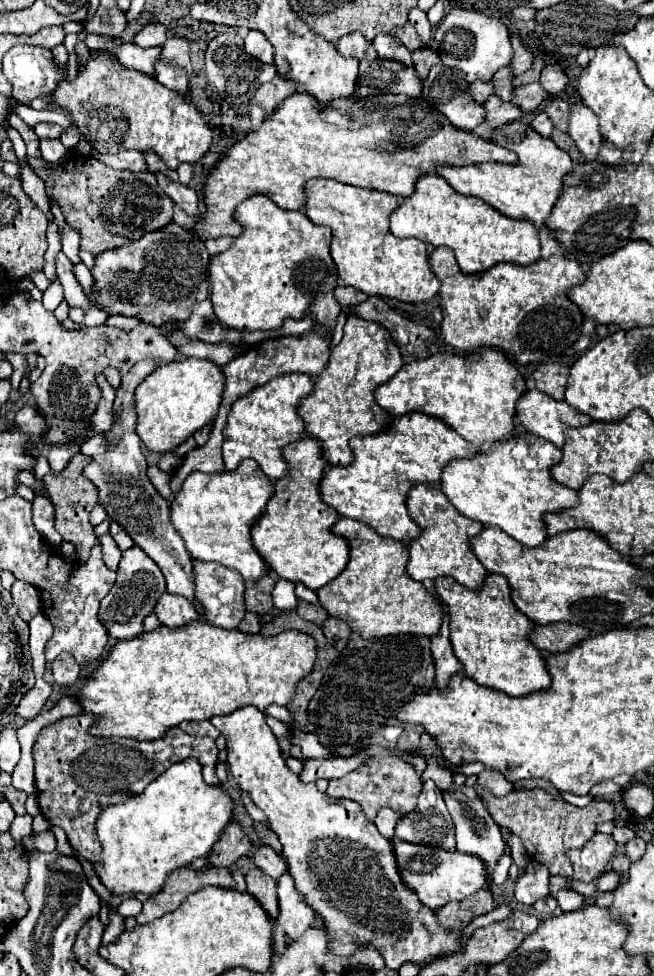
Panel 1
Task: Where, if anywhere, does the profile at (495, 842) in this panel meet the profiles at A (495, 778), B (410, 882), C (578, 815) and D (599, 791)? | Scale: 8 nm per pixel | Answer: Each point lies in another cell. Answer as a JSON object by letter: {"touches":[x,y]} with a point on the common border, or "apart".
{"A":{"touches":[476,792]},"B":{"touches":[482,863]},"C":{"touches":[492,818]},"D":"apart"}

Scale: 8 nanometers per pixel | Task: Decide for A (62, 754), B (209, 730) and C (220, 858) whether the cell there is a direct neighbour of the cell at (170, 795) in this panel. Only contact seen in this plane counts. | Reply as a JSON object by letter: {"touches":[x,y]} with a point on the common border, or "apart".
{"A":{"touches":[94,825]},"B":"apart","C":{"touches":[218,838]}}

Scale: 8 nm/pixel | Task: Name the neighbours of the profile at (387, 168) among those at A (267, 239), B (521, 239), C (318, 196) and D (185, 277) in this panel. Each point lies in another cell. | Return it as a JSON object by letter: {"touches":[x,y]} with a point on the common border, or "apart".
{"A":{"touches":[267,198]},"B":{"touches":[416,181]},"C":{"touches":[342,183]},"D":{"touches":[196,235]}}

